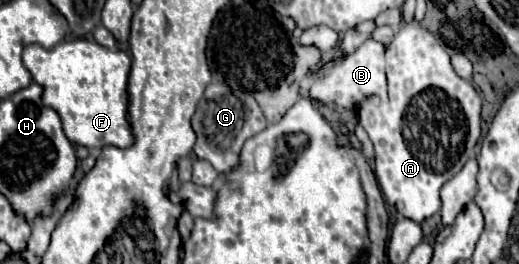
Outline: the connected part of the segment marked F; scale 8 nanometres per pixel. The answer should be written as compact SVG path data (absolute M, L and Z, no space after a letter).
M66 39L48 51L28 45L22 59L32 79L44 89L42 103L58 113L70 143L94 151L104 145L114 145L120 149L132 145L126 91L130 73L128 53L120 49L106 49L88 39Z

